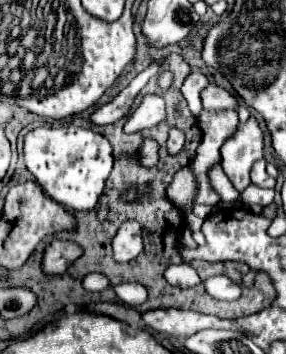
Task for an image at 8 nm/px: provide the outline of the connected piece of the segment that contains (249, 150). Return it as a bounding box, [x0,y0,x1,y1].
[222,117,262,191]

